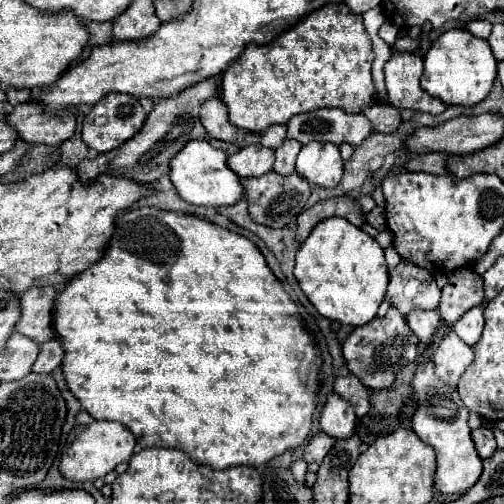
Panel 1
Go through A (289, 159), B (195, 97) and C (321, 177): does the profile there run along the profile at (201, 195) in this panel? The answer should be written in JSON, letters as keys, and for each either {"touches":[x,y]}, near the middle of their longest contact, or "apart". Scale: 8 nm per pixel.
{"A":"apart","B":{"touches":[182,149]},"C":"apart"}

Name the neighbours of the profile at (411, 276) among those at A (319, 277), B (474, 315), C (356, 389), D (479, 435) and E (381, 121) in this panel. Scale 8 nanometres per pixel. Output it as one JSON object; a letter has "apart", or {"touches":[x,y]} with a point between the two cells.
{"A":{"touches":[388,283]},"B":"apart","C":"apart","D":"apart","E":"apart"}

